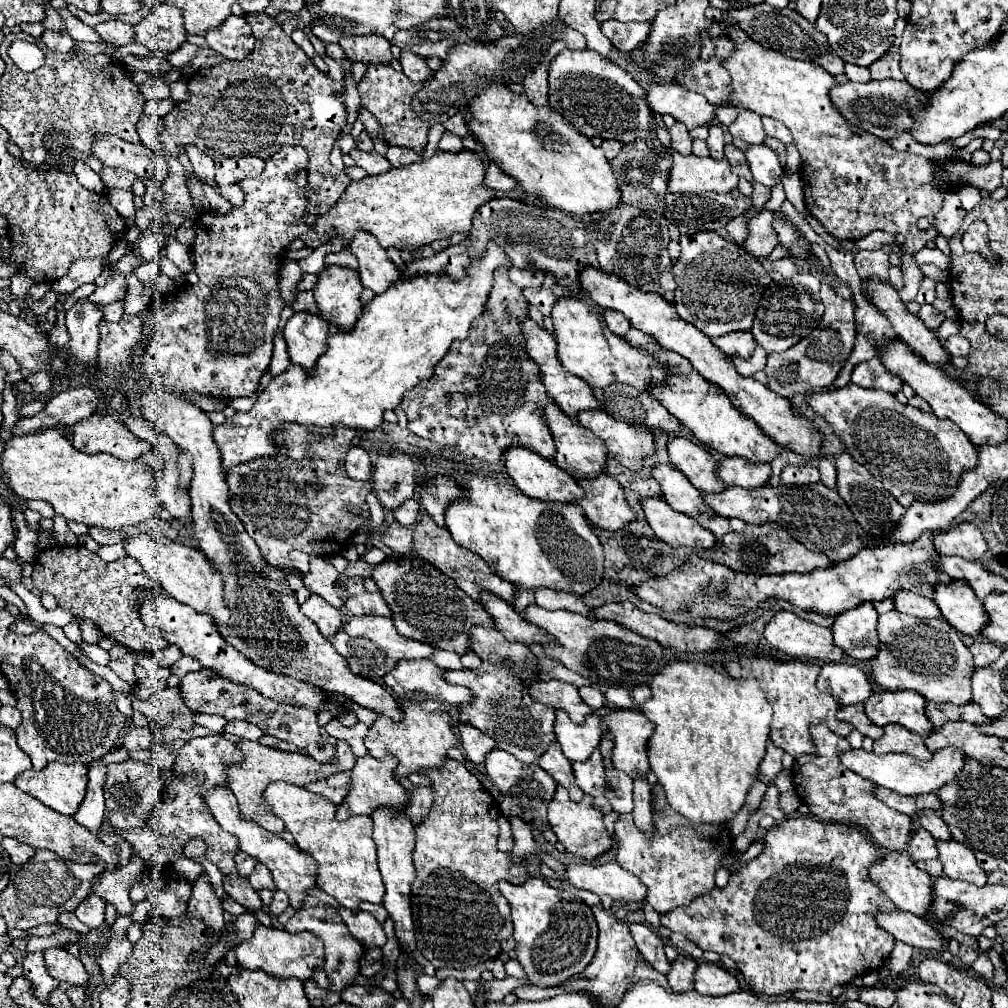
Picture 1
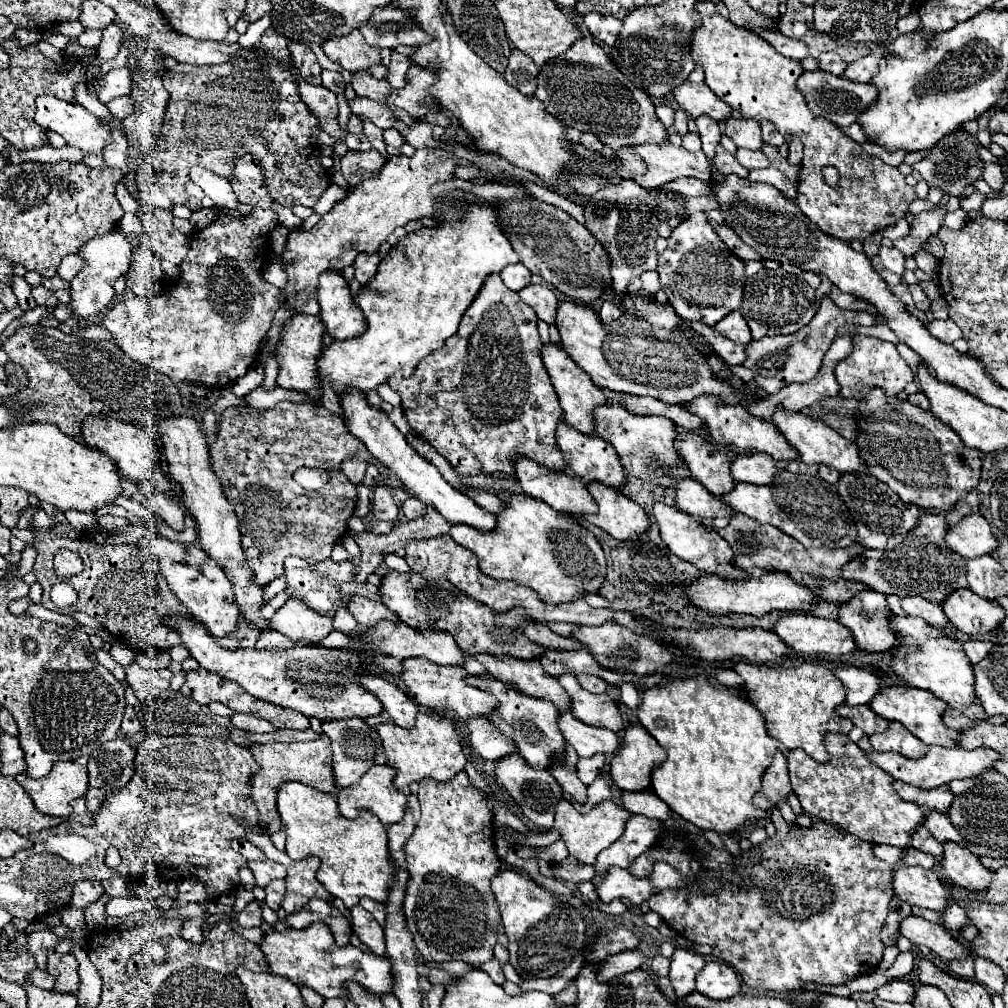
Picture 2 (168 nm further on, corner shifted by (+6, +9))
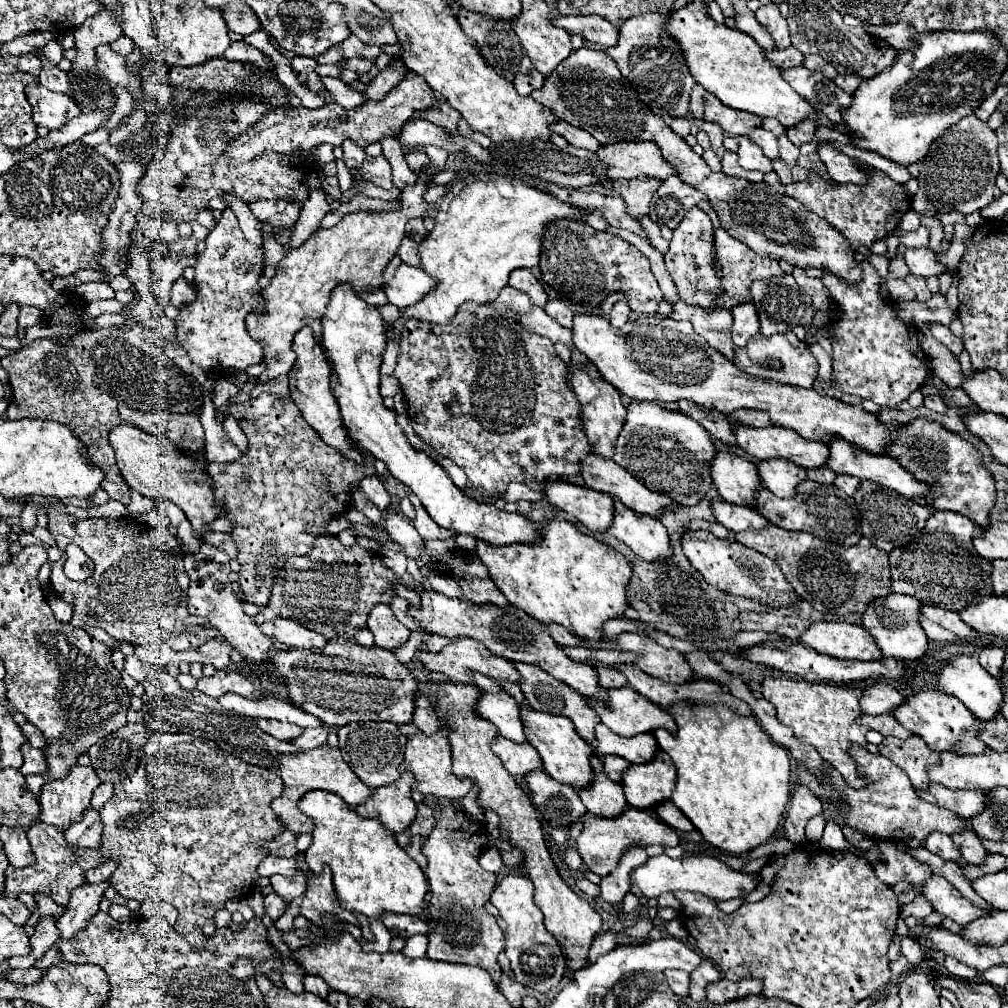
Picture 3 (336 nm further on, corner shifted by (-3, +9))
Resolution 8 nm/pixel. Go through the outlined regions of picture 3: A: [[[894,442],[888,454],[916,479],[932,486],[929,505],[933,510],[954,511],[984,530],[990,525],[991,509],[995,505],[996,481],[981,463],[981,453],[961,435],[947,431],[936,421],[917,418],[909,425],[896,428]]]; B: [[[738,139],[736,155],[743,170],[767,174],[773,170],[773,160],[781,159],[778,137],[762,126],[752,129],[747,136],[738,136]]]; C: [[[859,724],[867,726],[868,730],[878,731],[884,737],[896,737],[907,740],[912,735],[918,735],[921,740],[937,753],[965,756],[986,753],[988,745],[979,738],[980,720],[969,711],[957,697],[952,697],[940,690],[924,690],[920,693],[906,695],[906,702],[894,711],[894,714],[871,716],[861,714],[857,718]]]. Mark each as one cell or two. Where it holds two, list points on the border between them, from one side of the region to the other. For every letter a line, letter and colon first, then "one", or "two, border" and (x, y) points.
A: one
B: two, border (745, 136), (748, 136), (771, 162)
C: two, border (893, 714), (902, 725), (912, 734)

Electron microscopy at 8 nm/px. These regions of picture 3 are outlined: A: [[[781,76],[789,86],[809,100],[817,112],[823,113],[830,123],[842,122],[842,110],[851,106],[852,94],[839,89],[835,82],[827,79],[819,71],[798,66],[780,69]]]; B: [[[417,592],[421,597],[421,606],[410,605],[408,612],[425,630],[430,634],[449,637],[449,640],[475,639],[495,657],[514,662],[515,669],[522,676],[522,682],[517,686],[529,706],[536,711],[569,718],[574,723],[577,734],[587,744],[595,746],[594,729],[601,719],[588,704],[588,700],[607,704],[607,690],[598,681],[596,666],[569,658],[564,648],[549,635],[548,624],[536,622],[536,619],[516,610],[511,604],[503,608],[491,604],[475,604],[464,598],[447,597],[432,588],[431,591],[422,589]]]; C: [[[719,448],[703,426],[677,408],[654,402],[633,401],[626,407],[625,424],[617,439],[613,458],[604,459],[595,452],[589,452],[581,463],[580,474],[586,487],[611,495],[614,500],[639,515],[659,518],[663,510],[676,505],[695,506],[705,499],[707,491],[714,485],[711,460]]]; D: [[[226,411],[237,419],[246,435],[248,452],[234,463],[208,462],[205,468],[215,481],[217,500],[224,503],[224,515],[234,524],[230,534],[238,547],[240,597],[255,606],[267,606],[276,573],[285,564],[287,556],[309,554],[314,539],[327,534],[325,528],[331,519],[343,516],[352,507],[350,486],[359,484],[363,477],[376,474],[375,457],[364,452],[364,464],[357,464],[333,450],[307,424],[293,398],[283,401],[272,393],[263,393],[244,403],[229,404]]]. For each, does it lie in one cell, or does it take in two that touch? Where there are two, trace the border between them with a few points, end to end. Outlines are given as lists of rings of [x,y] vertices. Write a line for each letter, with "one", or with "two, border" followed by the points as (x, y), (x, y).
A: one
B: two, border (514, 663), (518, 661), (539, 666), (588, 699)
C: two, border (612, 460), (650, 490), (666, 494), (677, 504)
D: one

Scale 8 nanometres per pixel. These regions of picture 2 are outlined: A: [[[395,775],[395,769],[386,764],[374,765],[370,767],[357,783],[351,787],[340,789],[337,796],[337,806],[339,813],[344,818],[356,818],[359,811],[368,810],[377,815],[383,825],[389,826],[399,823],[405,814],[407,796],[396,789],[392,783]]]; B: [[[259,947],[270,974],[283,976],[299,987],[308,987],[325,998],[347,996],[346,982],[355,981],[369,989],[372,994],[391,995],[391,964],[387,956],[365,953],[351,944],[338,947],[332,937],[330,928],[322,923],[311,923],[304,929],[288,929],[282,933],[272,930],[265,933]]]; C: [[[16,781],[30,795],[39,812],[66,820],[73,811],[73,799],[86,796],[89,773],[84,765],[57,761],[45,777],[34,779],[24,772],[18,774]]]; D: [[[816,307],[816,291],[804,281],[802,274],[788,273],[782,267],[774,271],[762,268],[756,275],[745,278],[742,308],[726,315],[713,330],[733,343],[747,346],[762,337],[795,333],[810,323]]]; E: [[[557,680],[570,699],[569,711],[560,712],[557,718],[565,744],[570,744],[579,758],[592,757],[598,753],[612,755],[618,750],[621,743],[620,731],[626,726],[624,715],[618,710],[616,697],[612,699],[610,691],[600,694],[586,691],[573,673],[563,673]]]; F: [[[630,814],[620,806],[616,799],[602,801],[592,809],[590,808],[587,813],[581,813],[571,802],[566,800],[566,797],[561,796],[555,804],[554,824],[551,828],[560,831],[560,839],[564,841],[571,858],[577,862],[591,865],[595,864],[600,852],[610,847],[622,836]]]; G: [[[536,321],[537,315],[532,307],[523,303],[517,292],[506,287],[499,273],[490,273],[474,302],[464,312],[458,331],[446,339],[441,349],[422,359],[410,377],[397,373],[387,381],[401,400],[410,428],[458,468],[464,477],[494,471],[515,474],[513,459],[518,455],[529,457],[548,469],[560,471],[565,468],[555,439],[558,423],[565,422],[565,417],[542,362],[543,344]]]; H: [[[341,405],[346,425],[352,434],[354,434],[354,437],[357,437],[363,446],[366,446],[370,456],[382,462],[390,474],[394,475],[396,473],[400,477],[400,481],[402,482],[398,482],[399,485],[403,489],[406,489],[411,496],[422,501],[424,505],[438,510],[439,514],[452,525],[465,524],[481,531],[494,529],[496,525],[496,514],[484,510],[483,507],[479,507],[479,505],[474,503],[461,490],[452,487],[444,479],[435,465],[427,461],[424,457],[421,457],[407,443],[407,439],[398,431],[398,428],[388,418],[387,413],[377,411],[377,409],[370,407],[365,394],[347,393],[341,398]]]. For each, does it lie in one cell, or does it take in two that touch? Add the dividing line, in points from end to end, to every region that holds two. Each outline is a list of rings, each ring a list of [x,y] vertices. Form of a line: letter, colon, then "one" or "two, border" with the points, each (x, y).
A: one
B: one
C: one
D: two, border (739, 310), (747, 323), (753, 339)
E: two, border (568, 711), (583, 722), (595, 726), (604, 726), (619, 733)
F: one
G: one
H: one

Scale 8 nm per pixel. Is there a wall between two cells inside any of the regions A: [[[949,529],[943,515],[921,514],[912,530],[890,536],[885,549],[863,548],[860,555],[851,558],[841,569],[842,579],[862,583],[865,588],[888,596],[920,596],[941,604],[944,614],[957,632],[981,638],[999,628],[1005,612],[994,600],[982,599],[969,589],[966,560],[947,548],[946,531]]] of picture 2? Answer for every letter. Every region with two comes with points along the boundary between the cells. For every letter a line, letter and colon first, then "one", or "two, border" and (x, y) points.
A: two, border (968, 588), (962, 587), (951, 590), (943, 598), (941, 604)

